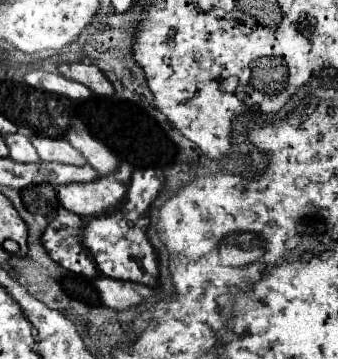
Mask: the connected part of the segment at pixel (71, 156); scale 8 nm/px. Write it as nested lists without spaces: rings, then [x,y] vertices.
[[[31,135],[29,139],[33,147],[37,149],[41,161],[59,161],[59,163],[69,163],[69,165],[85,163],[85,159],[77,155],[77,149],[73,149],[65,139],[49,139],[49,137],[39,137],[39,135]]]

